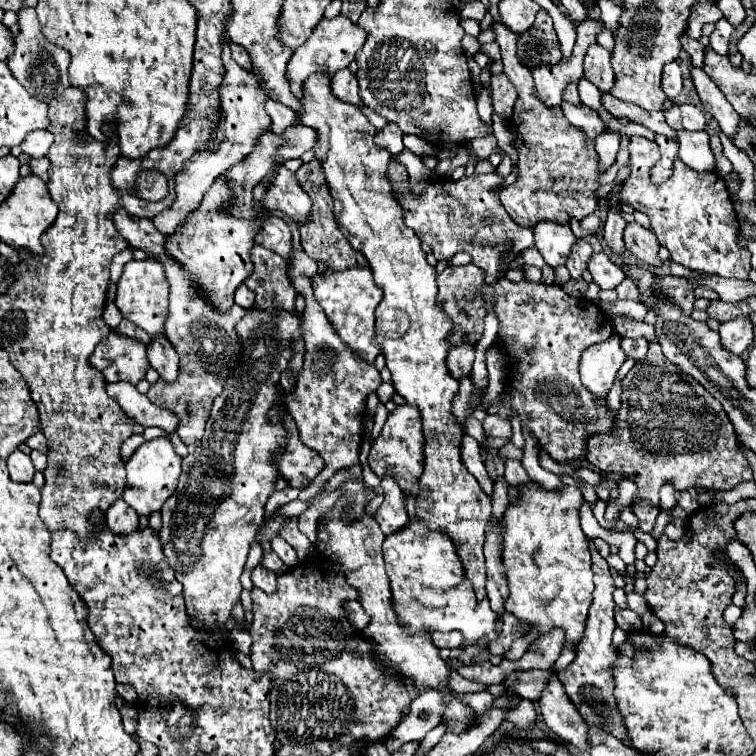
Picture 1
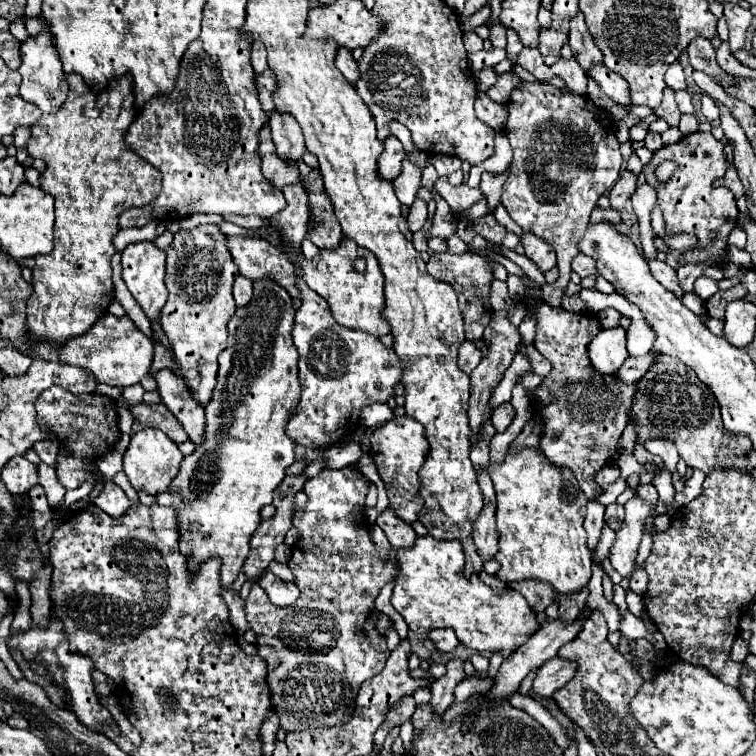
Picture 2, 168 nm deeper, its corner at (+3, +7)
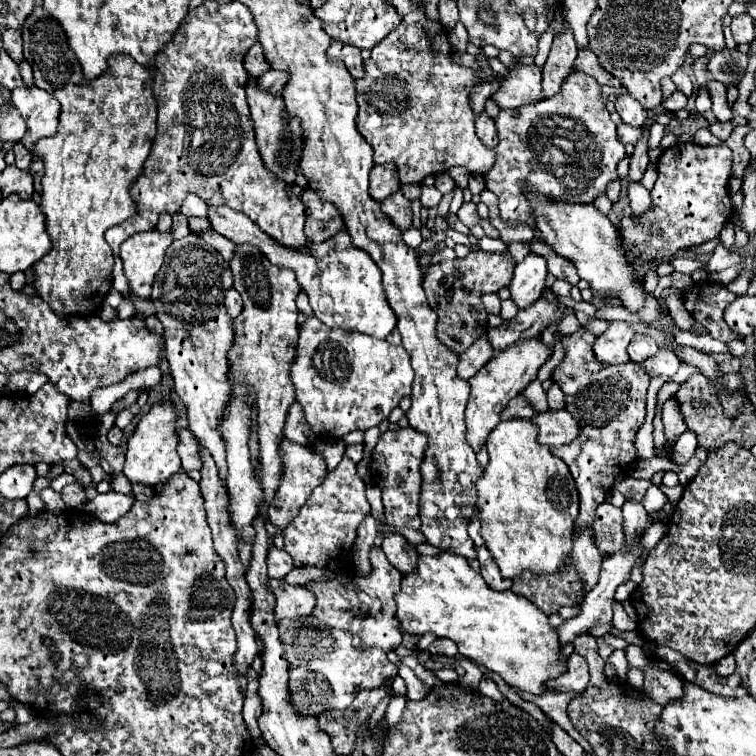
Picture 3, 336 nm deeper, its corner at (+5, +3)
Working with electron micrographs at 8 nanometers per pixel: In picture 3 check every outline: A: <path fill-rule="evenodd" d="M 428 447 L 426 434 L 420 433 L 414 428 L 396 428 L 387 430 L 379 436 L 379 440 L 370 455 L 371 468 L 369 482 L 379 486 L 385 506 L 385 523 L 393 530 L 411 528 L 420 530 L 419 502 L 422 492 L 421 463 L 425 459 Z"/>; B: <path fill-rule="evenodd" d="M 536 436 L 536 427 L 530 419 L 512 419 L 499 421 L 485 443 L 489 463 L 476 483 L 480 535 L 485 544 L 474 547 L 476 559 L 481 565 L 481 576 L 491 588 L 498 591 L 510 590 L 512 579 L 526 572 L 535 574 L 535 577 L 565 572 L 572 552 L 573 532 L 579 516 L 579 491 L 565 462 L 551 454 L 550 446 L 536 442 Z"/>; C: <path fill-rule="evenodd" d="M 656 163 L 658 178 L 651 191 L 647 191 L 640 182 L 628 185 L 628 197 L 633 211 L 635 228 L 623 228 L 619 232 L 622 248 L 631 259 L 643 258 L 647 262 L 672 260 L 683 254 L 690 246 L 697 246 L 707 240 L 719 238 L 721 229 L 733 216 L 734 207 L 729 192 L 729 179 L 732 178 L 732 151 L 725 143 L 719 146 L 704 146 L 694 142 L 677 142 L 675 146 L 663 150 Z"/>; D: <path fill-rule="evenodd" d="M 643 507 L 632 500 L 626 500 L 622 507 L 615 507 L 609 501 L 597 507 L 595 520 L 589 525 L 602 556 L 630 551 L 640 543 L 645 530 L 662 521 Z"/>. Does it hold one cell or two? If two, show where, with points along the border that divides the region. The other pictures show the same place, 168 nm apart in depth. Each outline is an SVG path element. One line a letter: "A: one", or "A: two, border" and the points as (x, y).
A: one
B: two, border (484, 545), (498, 567), (499, 572), (511, 580)
C: two, border (650, 191), (651, 207), (644, 213), (636, 215)
D: two, border (622, 507), (622, 529), (622, 550)

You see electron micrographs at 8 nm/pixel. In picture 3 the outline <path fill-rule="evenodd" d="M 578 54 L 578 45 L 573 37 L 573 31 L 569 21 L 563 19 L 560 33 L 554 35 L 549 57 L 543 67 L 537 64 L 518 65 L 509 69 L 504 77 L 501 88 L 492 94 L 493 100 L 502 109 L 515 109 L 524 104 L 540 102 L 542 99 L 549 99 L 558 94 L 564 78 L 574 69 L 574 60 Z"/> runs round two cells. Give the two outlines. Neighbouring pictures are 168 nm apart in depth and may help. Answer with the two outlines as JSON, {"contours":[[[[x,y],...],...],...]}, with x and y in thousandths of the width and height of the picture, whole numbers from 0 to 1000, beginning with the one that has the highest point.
{"contours":[[[[745,25],[741,44],[733,46],[726,75],[717,89],[717,131],[738,124],[746,103],[759,91],[765,60],[758,49],[753,28]]],[[[710,85],[685,86],[673,91],[663,116],[651,124],[664,144],[681,144],[717,132],[717,89]]]]}

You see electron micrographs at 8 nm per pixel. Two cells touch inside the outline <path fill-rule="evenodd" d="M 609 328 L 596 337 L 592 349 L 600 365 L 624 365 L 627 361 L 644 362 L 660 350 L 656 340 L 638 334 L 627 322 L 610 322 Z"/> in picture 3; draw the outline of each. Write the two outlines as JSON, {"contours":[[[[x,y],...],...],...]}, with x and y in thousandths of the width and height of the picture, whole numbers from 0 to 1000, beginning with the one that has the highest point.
{"contours":[[[[807,426],[806,434],[788,446],[783,462],[794,483],[825,483],[833,478],[831,455],[840,444],[840,437],[829,426]]],[[[840,440],[829,459],[832,475],[840,480],[852,479],[856,474],[864,471],[864,468],[868,468],[870,463],[873,460],[868,450],[860,444],[844,440]]]]}

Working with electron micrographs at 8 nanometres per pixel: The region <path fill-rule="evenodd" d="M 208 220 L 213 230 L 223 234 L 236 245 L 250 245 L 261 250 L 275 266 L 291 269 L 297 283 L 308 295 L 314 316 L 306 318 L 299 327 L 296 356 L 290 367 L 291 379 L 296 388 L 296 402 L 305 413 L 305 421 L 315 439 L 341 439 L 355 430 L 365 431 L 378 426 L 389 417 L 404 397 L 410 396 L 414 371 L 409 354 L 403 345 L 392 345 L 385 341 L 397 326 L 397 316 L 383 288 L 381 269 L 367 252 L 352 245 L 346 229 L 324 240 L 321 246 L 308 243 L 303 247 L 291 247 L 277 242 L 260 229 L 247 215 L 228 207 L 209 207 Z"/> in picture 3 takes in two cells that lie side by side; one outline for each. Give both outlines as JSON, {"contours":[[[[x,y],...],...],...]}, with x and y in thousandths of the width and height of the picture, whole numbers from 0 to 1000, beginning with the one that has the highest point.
{"contours":[[[[295,272],[275,276],[275,291],[282,304],[312,324],[331,324],[345,331],[358,349],[385,356],[393,374],[406,388],[415,417],[431,431],[476,439],[501,450],[511,448],[524,434],[525,418],[512,398],[504,356],[485,333],[466,324],[458,303],[429,317],[419,331],[411,321],[401,327],[385,327],[354,312],[319,280]]],[[[417,417],[405,422],[396,433],[392,471],[384,493],[392,513],[392,532],[398,536],[417,581],[451,581],[462,571],[500,563],[515,552],[532,526],[542,524],[548,491],[533,456],[513,455],[509,448],[501,450],[476,439],[438,434]]]]}

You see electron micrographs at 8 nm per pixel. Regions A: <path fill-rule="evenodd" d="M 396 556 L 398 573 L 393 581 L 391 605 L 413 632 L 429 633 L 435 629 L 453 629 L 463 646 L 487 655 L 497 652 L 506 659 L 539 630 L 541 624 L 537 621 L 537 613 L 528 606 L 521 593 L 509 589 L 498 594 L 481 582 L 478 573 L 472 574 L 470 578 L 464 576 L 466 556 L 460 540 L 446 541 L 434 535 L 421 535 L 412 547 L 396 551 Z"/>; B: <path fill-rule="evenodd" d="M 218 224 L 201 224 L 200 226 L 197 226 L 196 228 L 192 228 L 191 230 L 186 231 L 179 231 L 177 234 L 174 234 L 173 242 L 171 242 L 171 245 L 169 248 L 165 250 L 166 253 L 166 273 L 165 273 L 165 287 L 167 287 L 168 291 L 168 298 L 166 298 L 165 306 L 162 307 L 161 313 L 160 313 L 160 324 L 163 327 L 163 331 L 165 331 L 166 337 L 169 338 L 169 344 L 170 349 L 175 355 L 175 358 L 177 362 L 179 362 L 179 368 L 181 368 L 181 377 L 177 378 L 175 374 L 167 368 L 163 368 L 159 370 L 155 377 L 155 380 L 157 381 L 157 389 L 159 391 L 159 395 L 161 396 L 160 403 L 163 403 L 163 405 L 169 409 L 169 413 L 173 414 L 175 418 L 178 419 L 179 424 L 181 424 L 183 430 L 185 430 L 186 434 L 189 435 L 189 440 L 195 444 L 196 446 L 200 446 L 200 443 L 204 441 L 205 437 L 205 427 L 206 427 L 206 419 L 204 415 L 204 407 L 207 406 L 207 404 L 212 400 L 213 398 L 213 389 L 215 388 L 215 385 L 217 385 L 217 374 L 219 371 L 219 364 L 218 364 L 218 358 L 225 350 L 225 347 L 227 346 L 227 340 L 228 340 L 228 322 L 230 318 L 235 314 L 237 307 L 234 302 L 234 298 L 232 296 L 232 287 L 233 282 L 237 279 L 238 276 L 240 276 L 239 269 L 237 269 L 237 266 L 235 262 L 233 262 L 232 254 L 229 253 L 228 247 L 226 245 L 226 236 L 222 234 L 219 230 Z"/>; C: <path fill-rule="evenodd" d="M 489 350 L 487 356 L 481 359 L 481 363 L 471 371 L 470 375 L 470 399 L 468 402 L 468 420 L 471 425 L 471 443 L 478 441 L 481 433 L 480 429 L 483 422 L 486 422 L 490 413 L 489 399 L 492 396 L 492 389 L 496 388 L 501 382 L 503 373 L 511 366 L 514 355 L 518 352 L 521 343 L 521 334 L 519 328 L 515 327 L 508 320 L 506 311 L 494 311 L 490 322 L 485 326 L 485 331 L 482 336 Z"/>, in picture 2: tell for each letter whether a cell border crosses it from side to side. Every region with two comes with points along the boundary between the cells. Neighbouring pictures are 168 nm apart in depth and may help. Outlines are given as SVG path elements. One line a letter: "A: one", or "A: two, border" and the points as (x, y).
A: one
B: two, border (180, 377), (189, 395), (202, 408)
C: one

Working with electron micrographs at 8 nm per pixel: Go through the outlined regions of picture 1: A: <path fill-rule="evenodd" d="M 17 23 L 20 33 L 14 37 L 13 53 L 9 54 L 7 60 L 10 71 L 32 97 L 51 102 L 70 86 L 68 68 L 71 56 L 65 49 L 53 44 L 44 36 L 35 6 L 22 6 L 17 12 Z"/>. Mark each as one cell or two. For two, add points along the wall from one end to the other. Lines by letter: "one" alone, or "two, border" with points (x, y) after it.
A: one

